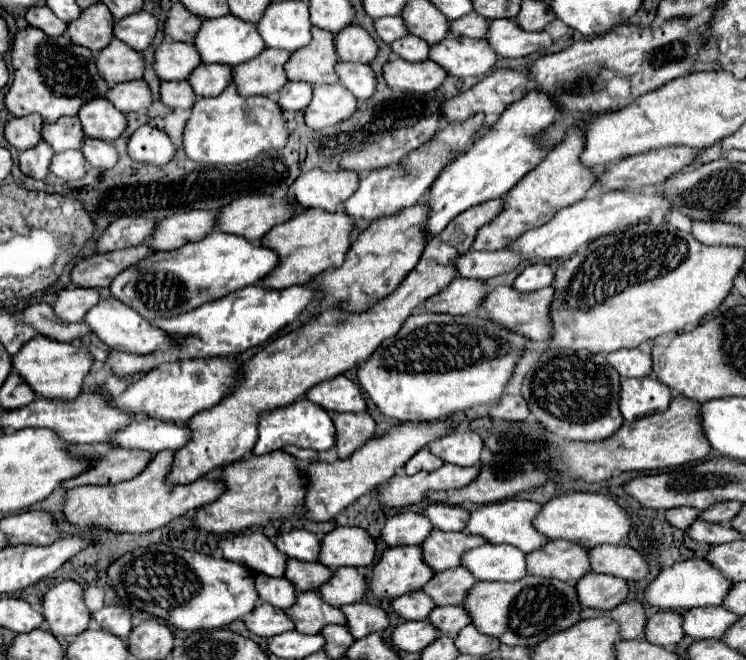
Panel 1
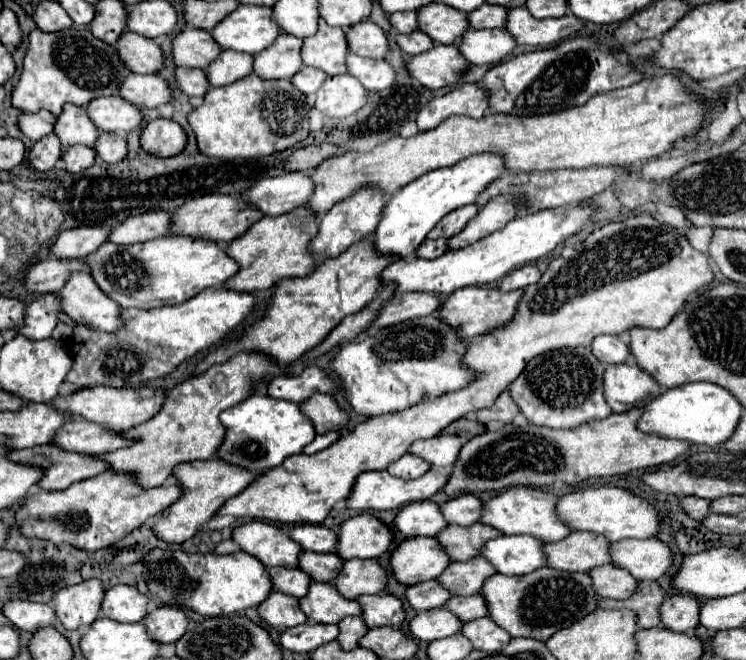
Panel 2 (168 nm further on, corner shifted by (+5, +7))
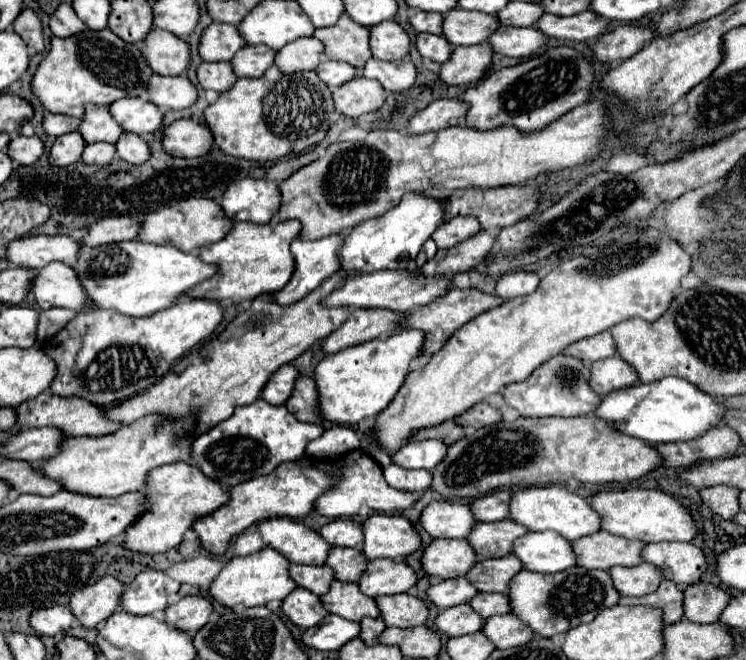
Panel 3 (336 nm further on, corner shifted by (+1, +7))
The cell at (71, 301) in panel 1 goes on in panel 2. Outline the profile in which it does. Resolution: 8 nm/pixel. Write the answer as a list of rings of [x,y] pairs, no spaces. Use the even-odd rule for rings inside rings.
[[[42,295],[24,311],[24,325],[12,329],[16,335],[24,335],[30,341],[48,339],[52,329],[58,323],[60,313],[60,299],[52,295]]]

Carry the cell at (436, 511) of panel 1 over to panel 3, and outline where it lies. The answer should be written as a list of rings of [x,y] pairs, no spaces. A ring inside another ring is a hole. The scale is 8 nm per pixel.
[[[494,491],[484,497],[478,497],[470,503],[470,511],[476,521],[500,521],[508,517],[508,501],[510,501],[510,491]]]

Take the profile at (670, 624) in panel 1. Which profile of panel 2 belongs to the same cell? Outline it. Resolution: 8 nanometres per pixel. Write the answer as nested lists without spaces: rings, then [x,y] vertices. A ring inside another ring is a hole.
[[[672,595],[666,597],[660,615],[662,615],[662,625],[666,629],[678,631],[678,633],[690,633],[698,627],[698,613],[700,613],[700,601],[692,595]]]

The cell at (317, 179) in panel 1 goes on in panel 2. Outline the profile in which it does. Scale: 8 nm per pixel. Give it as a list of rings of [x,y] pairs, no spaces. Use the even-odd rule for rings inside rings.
[[[282,173],[278,177],[266,177],[256,181],[246,191],[246,201],[256,205],[264,215],[276,217],[290,213],[296,207],[306,205],[314,193],[314,183],[304,173]]]

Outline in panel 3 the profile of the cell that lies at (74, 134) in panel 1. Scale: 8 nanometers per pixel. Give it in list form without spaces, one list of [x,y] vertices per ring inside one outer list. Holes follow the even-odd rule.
[[[84,105],[84,117],[78,127],[78,133],[86,143],[104,141],[104,143],[116,143],[120,133],[120,125],[112,119],[108,113],[108,107],[100,105]]]

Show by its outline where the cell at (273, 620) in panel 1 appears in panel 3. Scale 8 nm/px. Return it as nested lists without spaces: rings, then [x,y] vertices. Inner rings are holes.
[[[302,587],[294,589],[282,601],[282,613],[290,623],[294,623],[302,629],[318,625],[328,615],[320,605],[320,597],[316,597],[314,593],[306,591]]]

